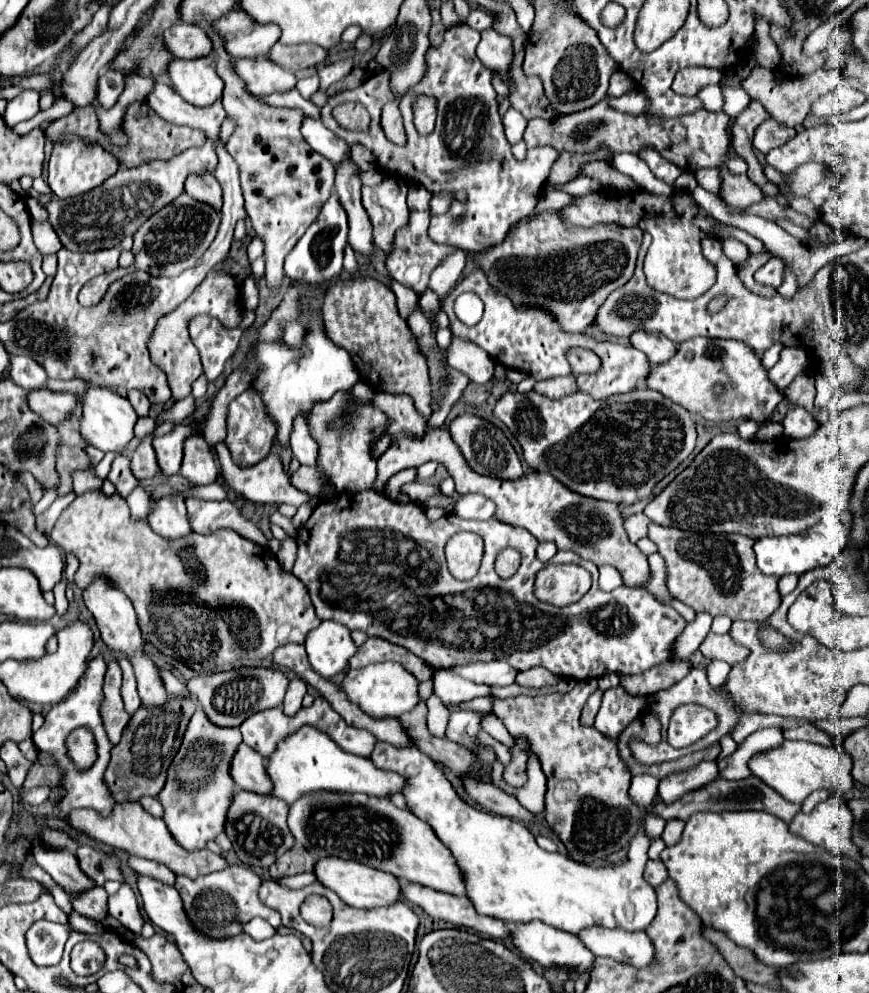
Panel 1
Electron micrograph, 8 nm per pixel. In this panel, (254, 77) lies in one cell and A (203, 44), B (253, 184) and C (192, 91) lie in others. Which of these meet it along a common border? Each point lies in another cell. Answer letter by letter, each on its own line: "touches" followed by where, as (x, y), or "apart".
A: apart
B: touches (240, 78)
C: apart

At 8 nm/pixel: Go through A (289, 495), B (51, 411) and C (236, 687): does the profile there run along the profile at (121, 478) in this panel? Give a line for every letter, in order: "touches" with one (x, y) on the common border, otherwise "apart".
A: apart
B: apart
C: apart

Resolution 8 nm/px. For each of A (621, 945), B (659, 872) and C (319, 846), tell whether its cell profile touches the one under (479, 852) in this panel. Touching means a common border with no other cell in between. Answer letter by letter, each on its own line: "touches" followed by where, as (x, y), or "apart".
A: touches (609, 928)
B: touches (644, 878)
C: touches (443, 844)

